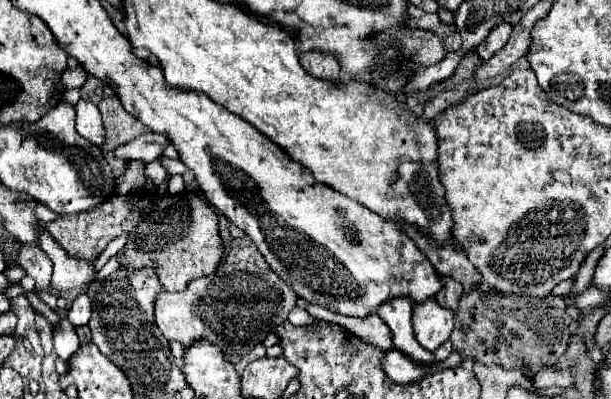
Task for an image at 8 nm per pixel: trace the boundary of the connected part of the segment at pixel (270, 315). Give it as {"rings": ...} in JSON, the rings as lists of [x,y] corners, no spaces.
{"rings":[[[249,237],[233,238],[229,254],[213,277],[191,281],[183,293],[161,289],[155,299],[155,323],[165,339],[177,339],[185,347],[193,339],[203,337],[223,347],[227,355],[247,355],[275,325],[287,319],[289,311],[295,307],[295,299],[295,291],[275,275]]]}

